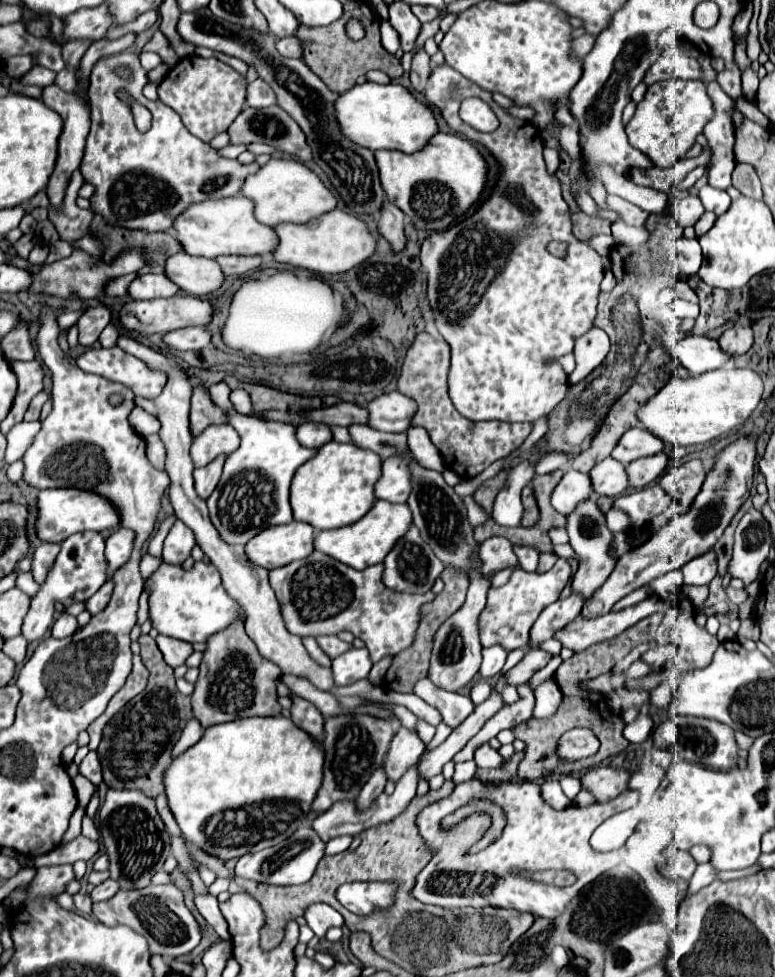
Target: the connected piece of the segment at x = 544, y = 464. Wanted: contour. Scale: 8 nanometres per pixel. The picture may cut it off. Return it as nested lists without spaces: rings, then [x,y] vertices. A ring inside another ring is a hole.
[[[547,453],[547,455],[541,455],[535,463],[535,473],[537,475],[547,475],[547,473],[553,473],[557,469],[567,469],[569,467],[569,459],[565,455],[559,455],[559,453]]]

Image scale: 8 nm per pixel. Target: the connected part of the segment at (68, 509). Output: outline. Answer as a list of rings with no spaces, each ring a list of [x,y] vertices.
[[[45,489],[39,493],[37,499],[39,507],[39,519],[37,519],[37,535],[43,541],[51,543],[63,543],[69,535],[81,533],[81,531],[105,531],[105,529],[117,529],[121,513],[119,509],[97,491],[83,491],[83,489]]]

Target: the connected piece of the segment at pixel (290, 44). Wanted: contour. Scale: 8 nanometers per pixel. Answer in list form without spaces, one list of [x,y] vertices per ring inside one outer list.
[[[297,37],[277,39],[275,47],[277,47],[277,51],[283,53],[285,57],[297,57],[297,59],[301,59],[301,41],[297,41]]]

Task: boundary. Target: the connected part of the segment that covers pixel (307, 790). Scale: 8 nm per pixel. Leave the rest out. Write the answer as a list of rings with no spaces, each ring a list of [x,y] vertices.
[[[247,717],[205,729],[199,743],[173,759],[165,773],[165,793],[185,841],[229,861],[277,845],[295,833],[299,821],[305,823],[323,783],[323,761],[321,745],[289,717]]]

